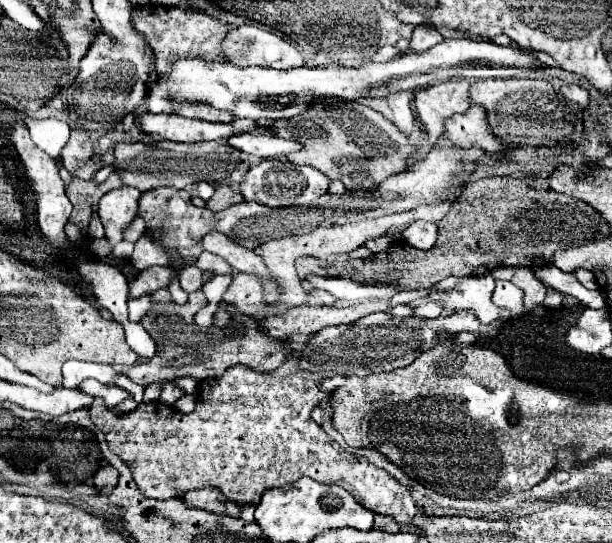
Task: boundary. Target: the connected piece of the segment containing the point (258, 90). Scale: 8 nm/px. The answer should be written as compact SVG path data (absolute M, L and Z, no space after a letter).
M445 39L425 53L405 53L387 63L367 61L361 69L353 67L299 67L299 69L269 69L269 67L235 67L231 63L215 63L199 57L173 61L171 71L157 73L149 85L149 111L151 113L173 113L173 101L199 101L213 105L215 109L233 113L235 119L289 119L309 109L315 97L329 95L345 101L361 101L367 97L387 97L399 89L419 91L437 81L451 77L465 79L487 79L487 77L521 77L531 75L539 61L525 49L515 45L501 47L495 43L467 41L467 39Z

